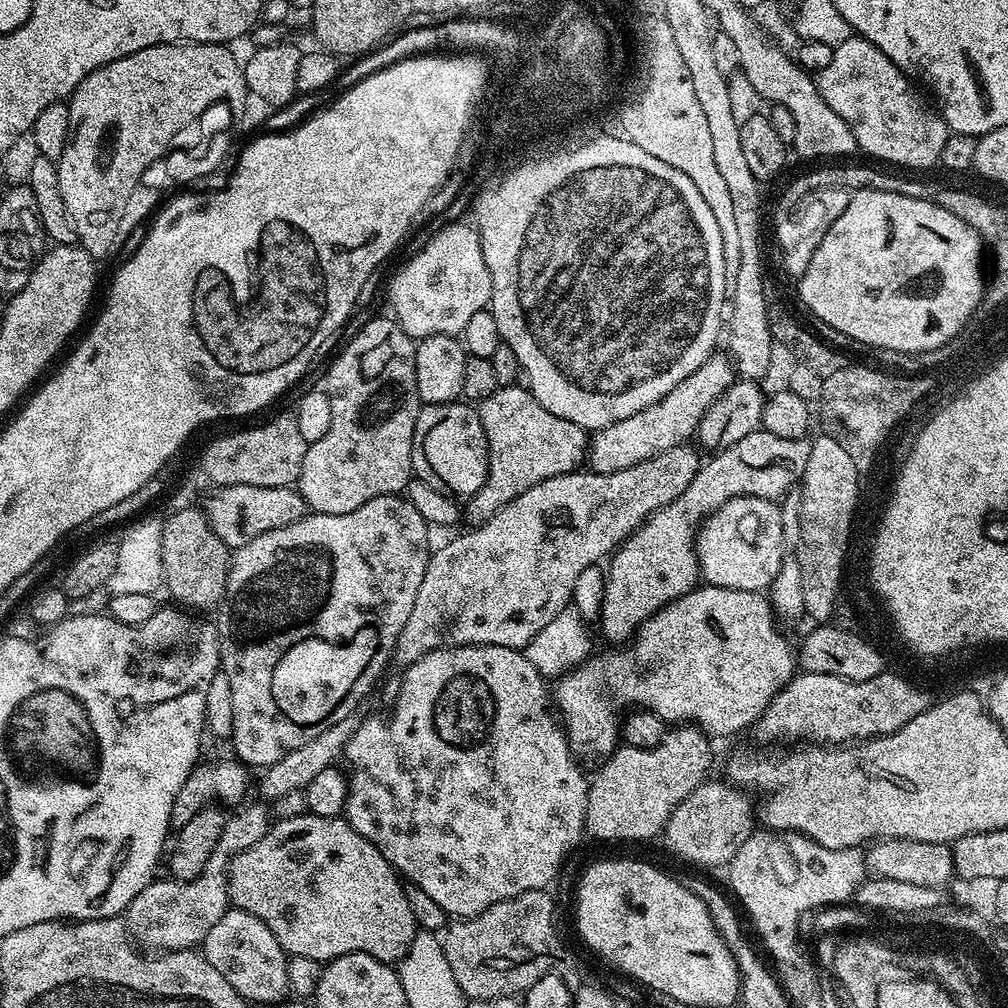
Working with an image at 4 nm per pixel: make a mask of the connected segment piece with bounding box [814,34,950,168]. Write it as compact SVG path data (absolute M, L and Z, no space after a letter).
M852 34L834 47L834 58L826 70L815 73L814 79L826 106L852 128L861 153L885 160L885 165L901 164L904 168L928 168L939 161L950 135L946 122L916 93L913 81L901 68L863 36Z

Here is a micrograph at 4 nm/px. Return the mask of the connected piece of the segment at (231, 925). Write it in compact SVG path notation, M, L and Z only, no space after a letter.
M229 907L218 923L206 934L202 945L202 954L238 990L245 1000L256 1004L279 1005L289 995L286 966L288 956L282 950L278 938L254 914L243 912L241 908Z

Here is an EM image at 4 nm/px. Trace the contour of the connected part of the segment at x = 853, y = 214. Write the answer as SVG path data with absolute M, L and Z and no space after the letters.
M862 188L851 193L846 210L843 210L842 214L835 219L834 224L826 230L821 244L814 250L804 276L798 280L800 300L822 323L829 324L834 331L841 332L844 336L849 336L852 342L868 344L870 347L882 347L889 354L895 354L895 352L912 352L912 354L929 352L932 354L963 333L966 328L964 323L972 315L973 317L977 315L986 285L985 273L980 273L980 246L982 248L979 233L962 219L955 217L949 210L936 204L935 199L919 200L918 198L906 198L902 194Z

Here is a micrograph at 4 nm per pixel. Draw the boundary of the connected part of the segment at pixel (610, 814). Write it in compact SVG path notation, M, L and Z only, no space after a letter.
M687 722L672 726L664 733L664 741L653 748L617 747L616 753L606 763L595 769L586 798L584 826L587 835L600 840L652 840L661 835L667 820L679 804L701 783L709 779L712 768L712 748L709 737L701 728Z

